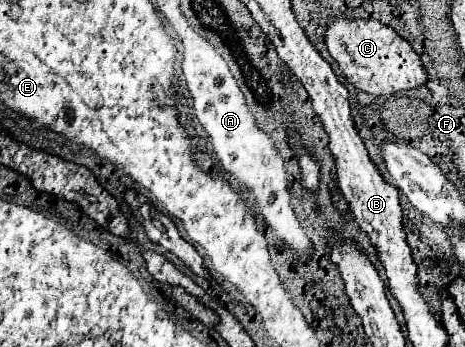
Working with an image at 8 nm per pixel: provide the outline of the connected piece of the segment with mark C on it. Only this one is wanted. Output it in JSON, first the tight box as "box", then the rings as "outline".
{"box":[325,18,429,96],"outline":[[[337,18],[329,24],[325,32],[325,44],[345,78],[355,88],[373,96],[389,96],[395,92],[419,88],[429,80],[421,56],[413,50],[413,46],[405,38],[401,38],[393,28],[383,26],[377,20]]]}

